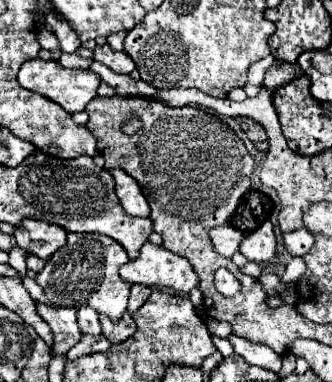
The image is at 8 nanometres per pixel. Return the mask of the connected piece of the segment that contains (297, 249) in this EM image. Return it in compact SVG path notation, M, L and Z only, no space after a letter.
M297 230L297 232L289 232L283 234L283 244L285 250L293 256L303 256L309 252L309 248L313 246L313 236L307 230Z

